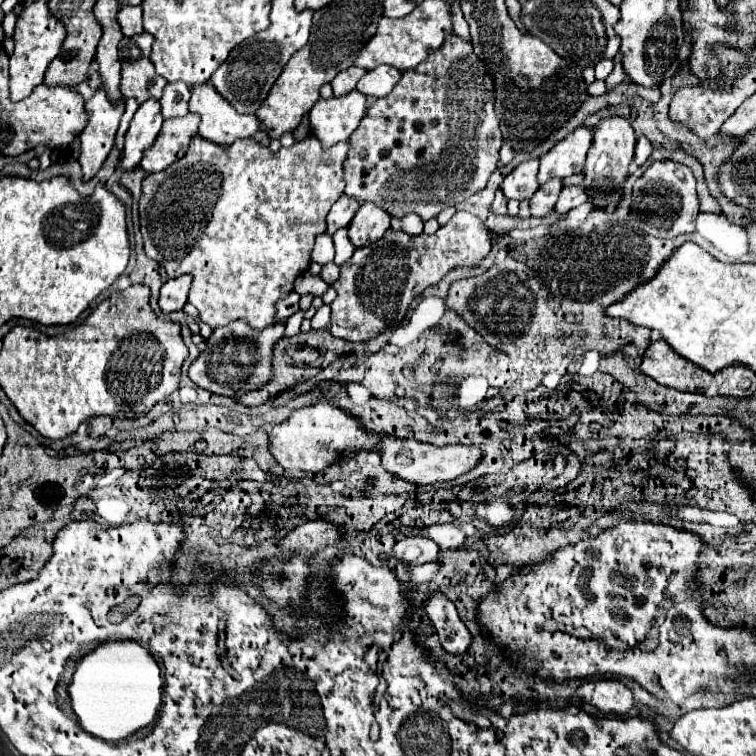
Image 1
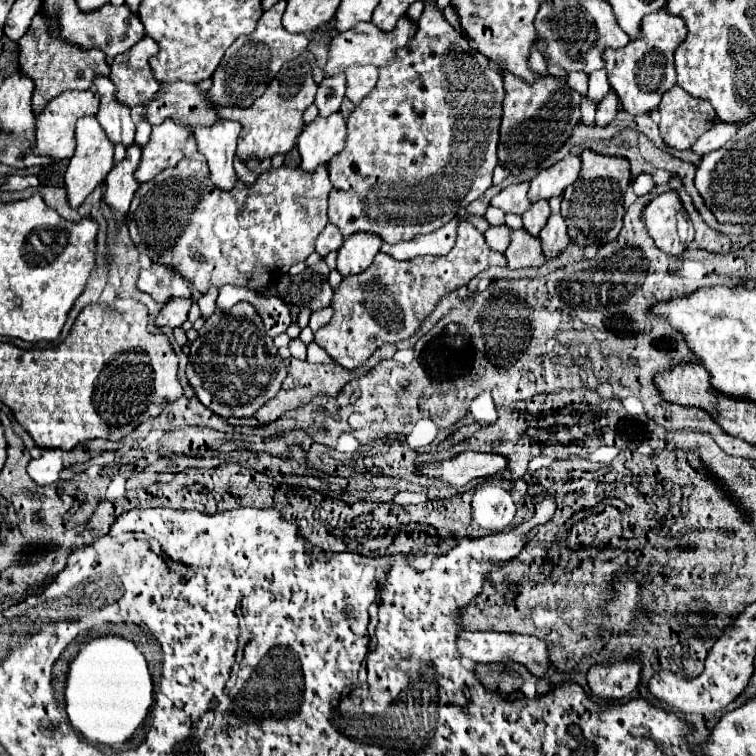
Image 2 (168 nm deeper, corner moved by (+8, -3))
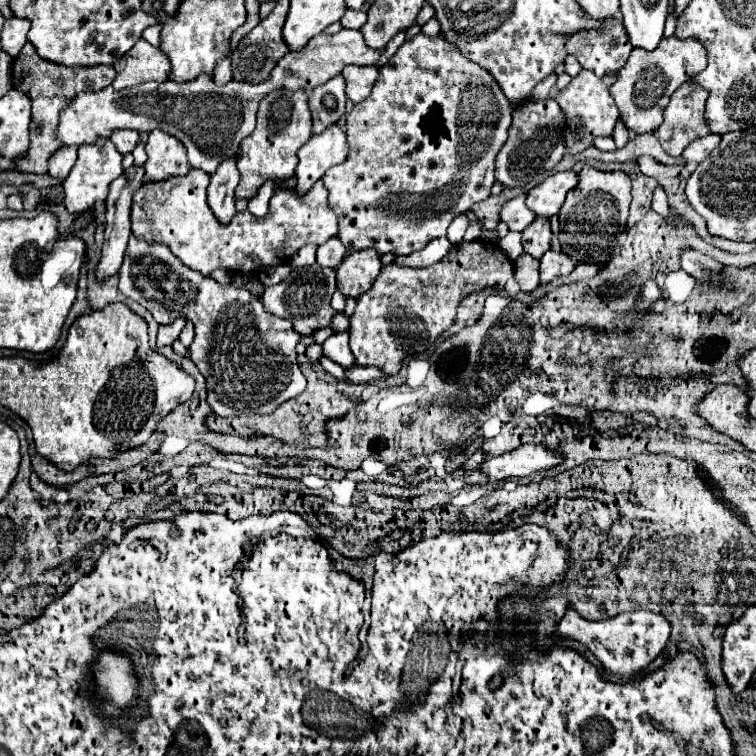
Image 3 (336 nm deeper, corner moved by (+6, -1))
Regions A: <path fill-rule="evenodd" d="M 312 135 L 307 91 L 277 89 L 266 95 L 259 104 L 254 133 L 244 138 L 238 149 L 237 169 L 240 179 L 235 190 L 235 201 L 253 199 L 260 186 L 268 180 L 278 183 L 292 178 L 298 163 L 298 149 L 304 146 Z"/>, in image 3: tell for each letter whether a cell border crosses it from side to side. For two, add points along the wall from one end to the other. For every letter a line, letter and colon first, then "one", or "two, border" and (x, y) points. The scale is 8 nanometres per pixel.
A: one

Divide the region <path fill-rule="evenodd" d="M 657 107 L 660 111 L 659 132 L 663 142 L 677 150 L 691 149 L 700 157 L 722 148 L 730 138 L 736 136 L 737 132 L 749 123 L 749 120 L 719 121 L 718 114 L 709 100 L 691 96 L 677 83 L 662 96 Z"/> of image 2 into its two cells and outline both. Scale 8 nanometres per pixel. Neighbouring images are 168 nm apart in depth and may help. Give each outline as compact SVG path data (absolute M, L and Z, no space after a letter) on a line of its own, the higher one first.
M677 83L662 96L657 107L660 111L659 132L662 135L663 142L677 150L691 149L692 144L698 138L709 132L710 128L719 122L718 114L709 100L691 96Z
M728 121L717 122L713 128L710 128L709 132L703 134L701 138L698 138L691 146L691 150L698 154L700 157L706 156L706 154L722 148L730 138L736 136L737 132L741 131L743 127L746 127L749 123L747 121Z

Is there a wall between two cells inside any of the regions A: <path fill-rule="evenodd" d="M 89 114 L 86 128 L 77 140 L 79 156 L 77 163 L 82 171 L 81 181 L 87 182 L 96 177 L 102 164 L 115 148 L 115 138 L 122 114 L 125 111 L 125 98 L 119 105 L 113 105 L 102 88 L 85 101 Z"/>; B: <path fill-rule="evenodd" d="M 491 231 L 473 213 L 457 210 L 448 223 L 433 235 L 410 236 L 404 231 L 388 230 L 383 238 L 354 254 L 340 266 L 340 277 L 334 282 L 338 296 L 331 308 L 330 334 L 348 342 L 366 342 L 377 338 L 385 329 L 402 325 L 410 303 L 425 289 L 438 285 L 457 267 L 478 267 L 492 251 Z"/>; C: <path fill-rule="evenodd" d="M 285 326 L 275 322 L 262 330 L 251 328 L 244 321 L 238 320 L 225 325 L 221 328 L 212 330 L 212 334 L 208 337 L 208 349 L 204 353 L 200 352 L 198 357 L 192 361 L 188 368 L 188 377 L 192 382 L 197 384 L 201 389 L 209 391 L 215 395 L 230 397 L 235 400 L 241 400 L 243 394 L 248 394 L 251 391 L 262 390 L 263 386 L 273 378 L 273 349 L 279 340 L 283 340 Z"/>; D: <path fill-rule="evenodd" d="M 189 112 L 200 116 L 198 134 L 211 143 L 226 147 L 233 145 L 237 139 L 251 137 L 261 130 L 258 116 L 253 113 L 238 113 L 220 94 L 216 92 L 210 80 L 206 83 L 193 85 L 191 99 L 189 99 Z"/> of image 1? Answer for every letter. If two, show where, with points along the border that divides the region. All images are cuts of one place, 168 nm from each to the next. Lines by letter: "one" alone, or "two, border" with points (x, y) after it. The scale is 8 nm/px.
A: one
B: one
C: one
D: one

